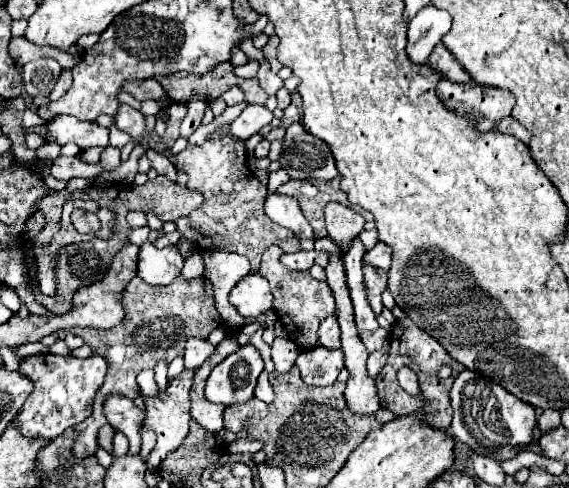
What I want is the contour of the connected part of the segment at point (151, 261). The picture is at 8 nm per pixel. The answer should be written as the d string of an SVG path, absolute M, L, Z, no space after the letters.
M145 242L139 252L139 270L137 276L147 284L163 286L181 274L183 258L175 246L155 248L151 242Z

